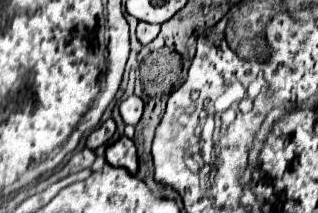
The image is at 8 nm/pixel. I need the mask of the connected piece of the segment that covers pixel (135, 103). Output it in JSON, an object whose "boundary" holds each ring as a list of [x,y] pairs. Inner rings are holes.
{"boundary":[[[131,95],[119,105],[119,111],[121,111],[125,125],[137,125],[141,119],[141,113],[143,113],[143,101],[139,97]]]}

